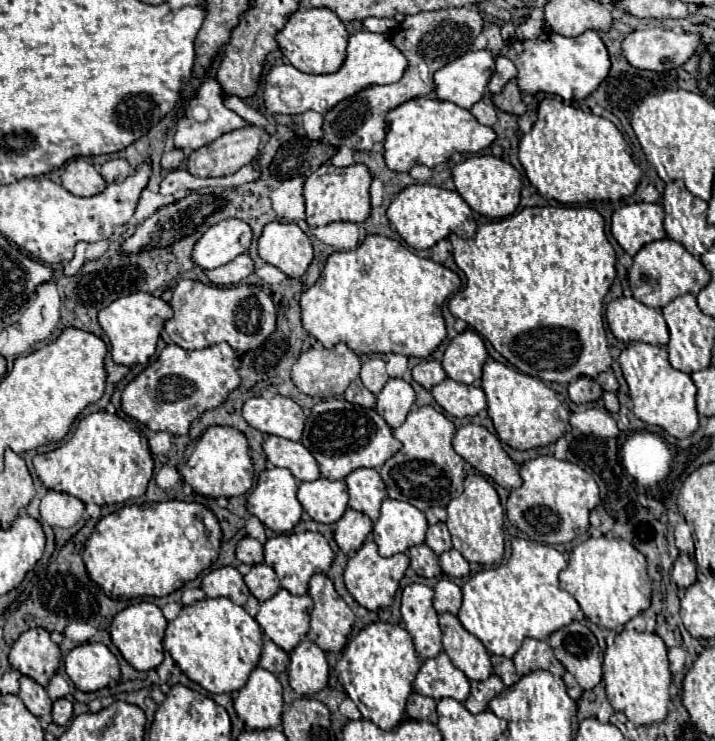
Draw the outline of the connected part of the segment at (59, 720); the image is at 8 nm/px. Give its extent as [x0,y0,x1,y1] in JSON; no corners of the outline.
[52,699,72,725]

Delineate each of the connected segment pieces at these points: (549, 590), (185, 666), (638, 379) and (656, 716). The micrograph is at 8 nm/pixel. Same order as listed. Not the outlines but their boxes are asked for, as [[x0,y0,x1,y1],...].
[[458,539,580,657],[162,597,262,693],[618,341,698,439],[602,629,670,725]]

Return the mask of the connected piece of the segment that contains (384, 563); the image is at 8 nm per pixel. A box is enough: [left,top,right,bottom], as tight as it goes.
[344,539,410,611]

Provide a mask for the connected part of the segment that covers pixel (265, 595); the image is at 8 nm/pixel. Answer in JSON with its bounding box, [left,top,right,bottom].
[244,563,280,603]

